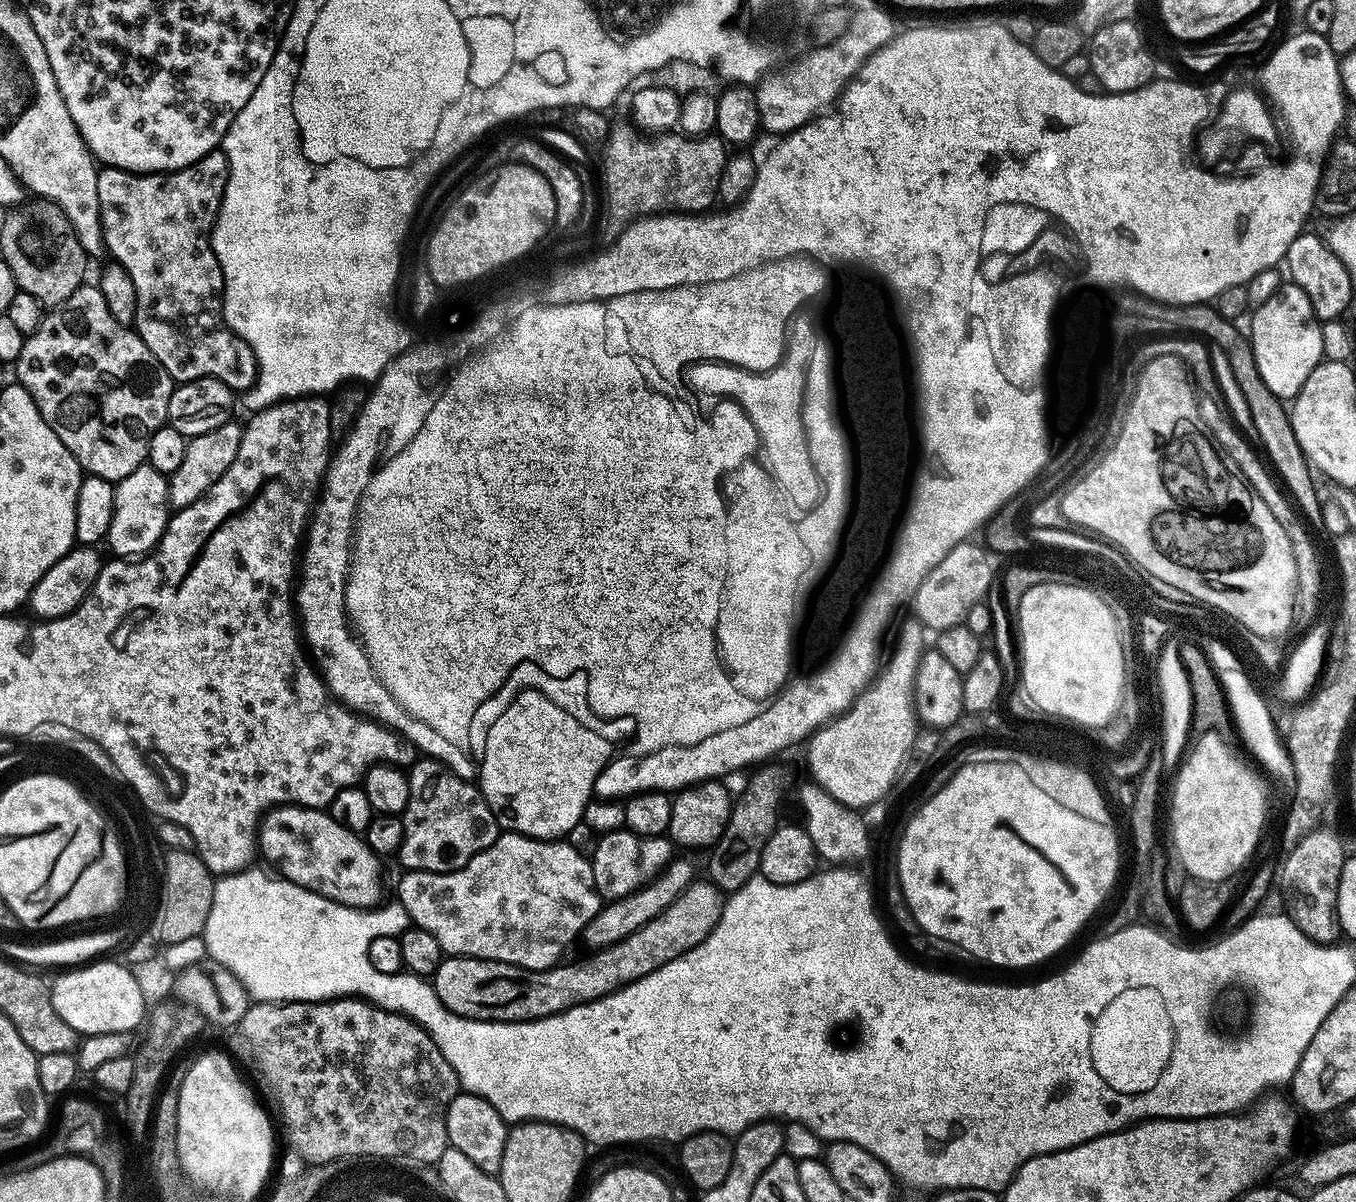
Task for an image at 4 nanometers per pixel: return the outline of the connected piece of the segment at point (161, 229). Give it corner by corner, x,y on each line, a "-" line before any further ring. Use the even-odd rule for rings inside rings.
217,150
206,154
198,162
194,162
185,168
179,168
177,172
169,172
161,174
158,172
149,172
147,174
142,172
127,172
121,168
110,168
107,166
101,167
97,171
98,178
98,206
100,207
100,225
104,231
104,246
107,255
111,257
115,263
122,265
130,274
130,282
134,282
134,290
136,291
136,318
134,327
136,333
142,338
142,342
146,342
146,346
150,346
150,354
154,354
154,358
158,358
158,362
162,362
162,366
166,366
166,370
171,374
173,381
183,382
185,380
197,380
198,378
218,378
223,384
230,386
233,392
243,394
248,391
256,382
256,359
250,350
250,346
246,346
246,342
242,338
230,338
230,334
218,334
216,338
210,338
208,342
218,344
220,348
194,348
196,354
192,354
192,348
184,348
180,344
172,342
172,272
188,272
188,278
192,278
192,274
198,274
198,278
192,278
192,292
194,288
200,288
202,292
210,292
210,286
218,286
224,284
224,275
220,269
218,258
212,249
212,228
216,224
216,216
220,212
220,203
224,197
226,190
226,182
228,181
228,155
222,150

